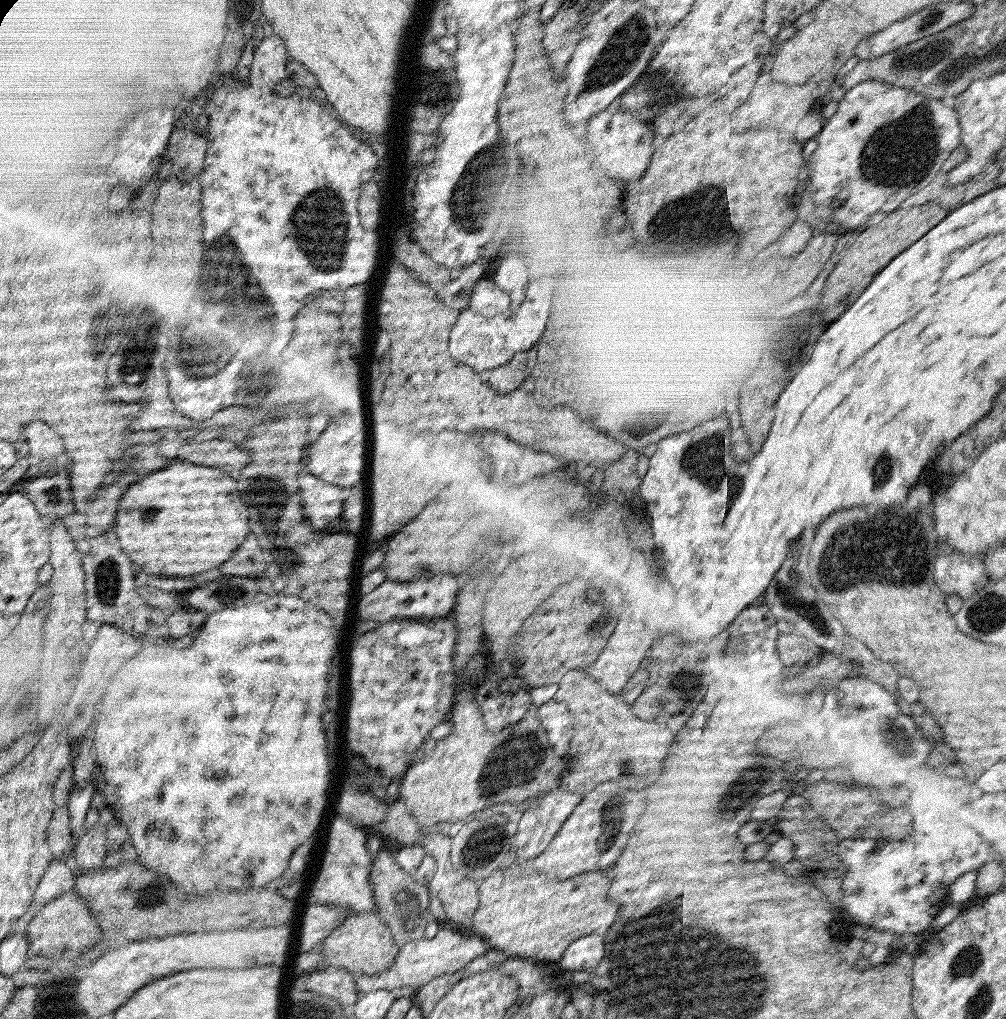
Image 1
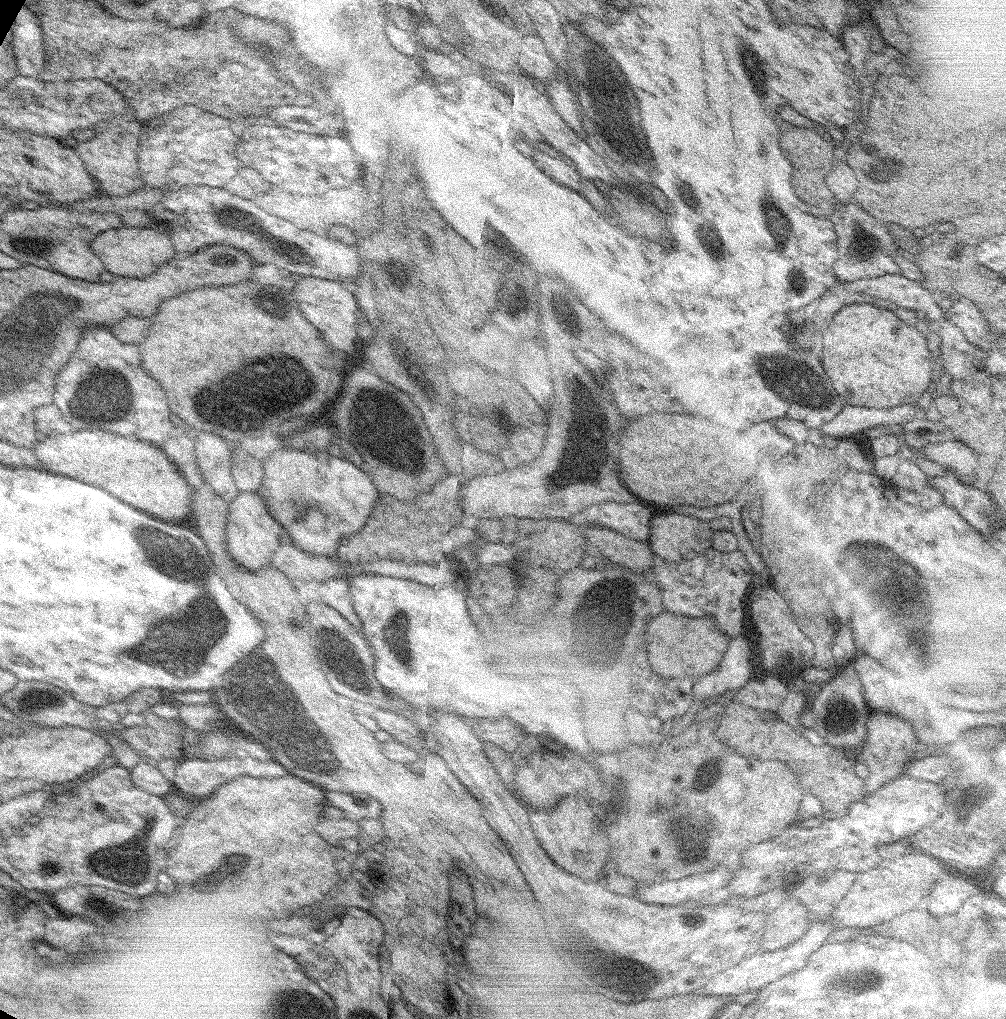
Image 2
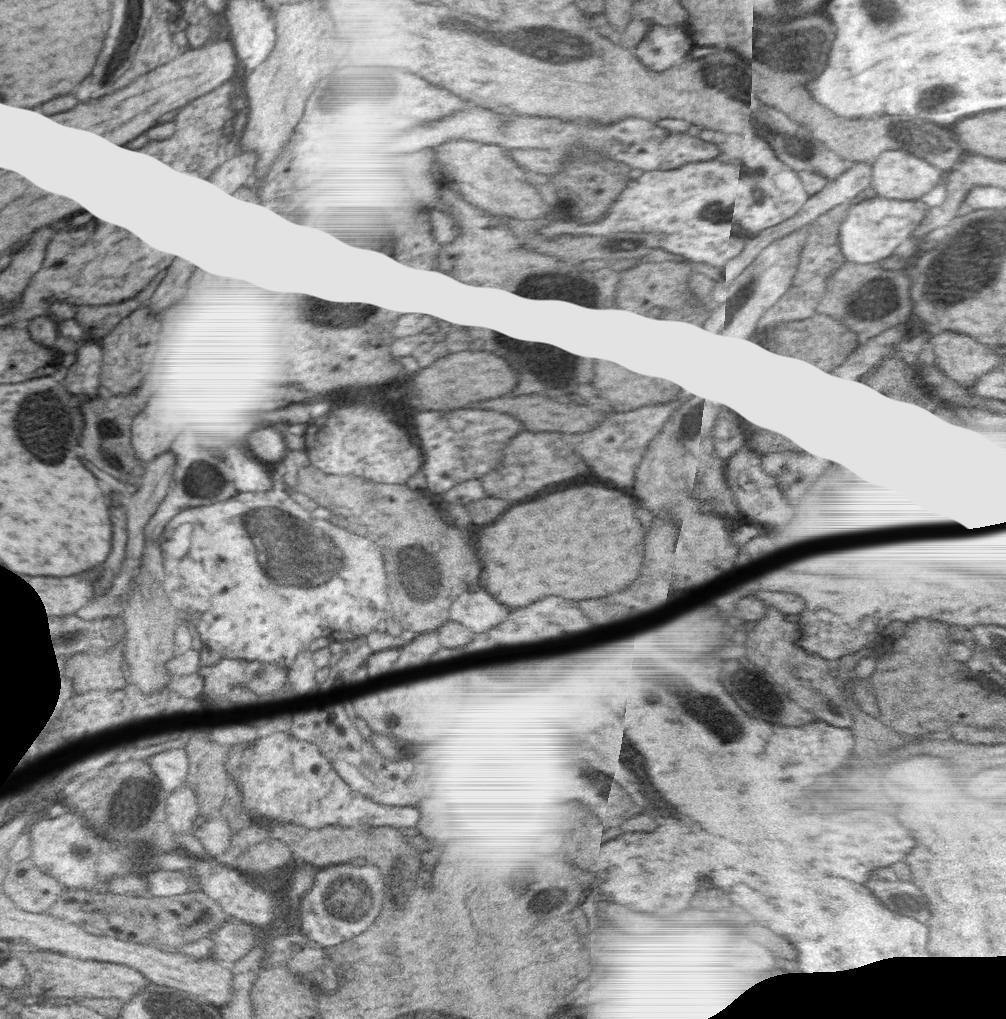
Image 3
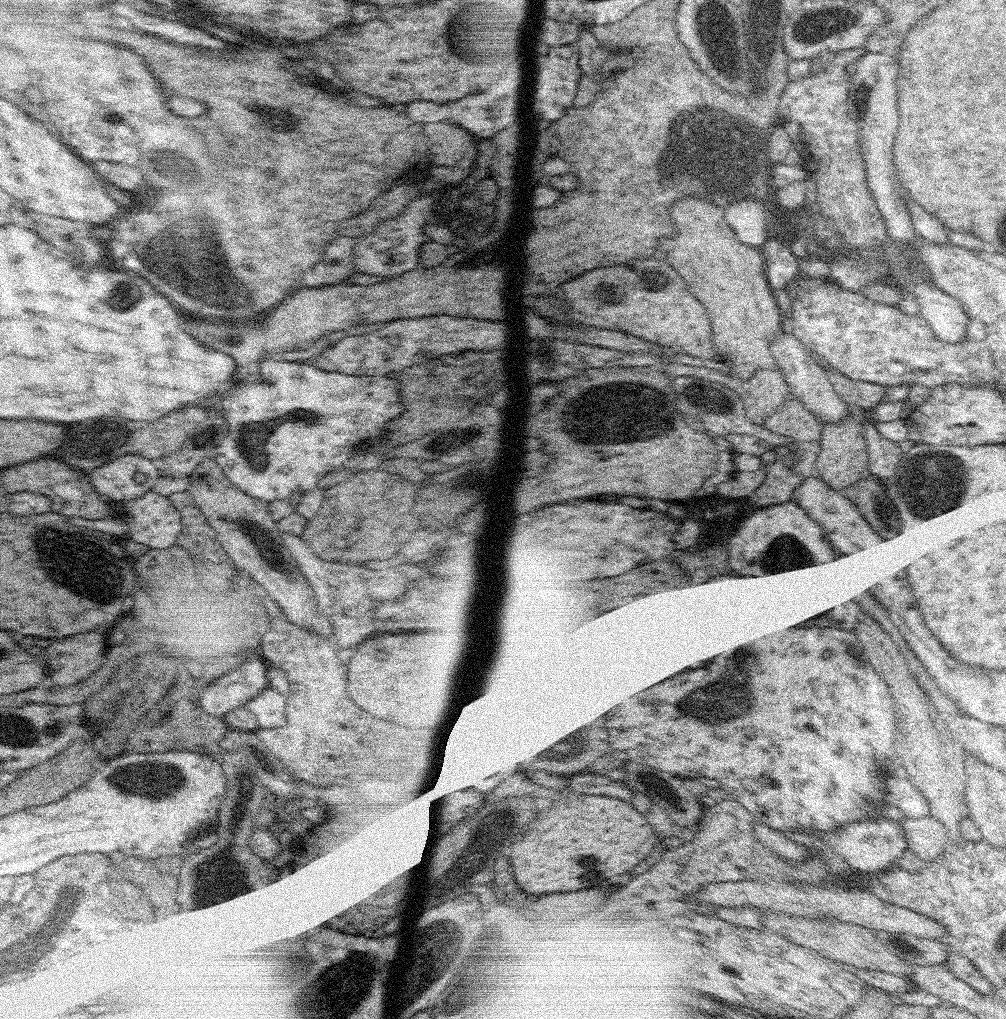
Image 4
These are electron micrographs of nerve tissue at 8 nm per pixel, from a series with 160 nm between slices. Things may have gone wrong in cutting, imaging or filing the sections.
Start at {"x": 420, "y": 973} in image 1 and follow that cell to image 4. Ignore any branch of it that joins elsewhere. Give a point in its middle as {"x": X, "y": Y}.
{"x": 808, "y": 383}

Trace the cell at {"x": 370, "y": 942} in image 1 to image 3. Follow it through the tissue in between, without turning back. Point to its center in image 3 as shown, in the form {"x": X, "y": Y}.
{"x": 130, "y": 346}

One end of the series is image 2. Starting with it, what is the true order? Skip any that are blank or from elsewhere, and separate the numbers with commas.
2, 3, 4, 1

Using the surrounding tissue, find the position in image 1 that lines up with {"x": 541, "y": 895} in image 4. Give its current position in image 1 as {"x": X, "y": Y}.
{"x": 147, "y": 462}

